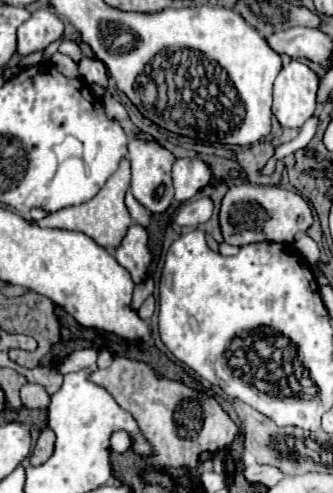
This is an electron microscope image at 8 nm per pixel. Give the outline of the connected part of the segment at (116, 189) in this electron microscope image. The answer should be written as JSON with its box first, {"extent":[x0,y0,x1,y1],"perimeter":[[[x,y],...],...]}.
{"extent":[28,159,132,251],"perimeter":[[[128,159],[120,161],[118,171],[106,181],[106,185],[98,191],[98,195],[82,205],[74,205],[74,207],[64,207],[60,211],[48,213],[44,219],[36,221],[36,219],[28,219],[32,225],[38,227],[60,227],[60,229],[80,229],[82,233],[86,233],[90,239],[94,239],[100,247],[108,249],[108,251],[116,251],[118,243],[122,243],[122,235],[126,235],[128,227],[132,225],[132,217],[124,205],[124,193],[128,191],[130,185],[130,163]]]}

